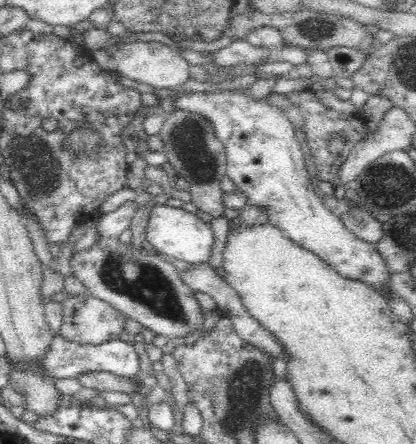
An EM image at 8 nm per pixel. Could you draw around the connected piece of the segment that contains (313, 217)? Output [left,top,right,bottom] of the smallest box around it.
[175,88,396,302]

